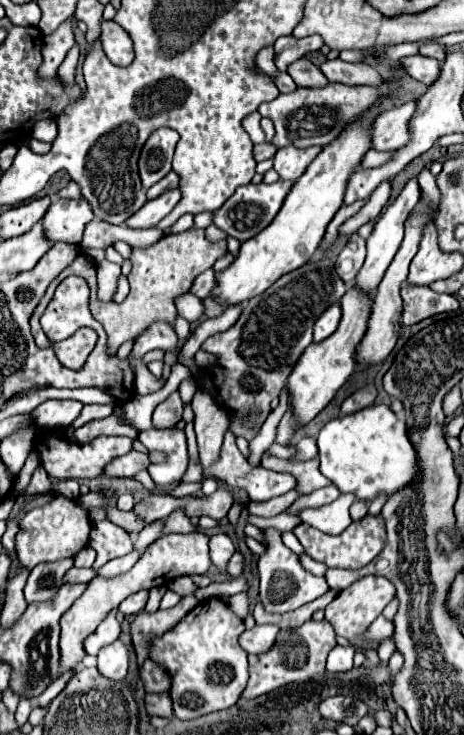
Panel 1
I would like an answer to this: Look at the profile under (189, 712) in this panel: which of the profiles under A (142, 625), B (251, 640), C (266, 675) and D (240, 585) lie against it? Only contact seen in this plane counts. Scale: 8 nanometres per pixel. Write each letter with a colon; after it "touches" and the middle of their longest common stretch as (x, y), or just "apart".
A: touches (168, 630)
B: touches (240, 643)
C: touches (248, 677)
D: touches (208, 598)

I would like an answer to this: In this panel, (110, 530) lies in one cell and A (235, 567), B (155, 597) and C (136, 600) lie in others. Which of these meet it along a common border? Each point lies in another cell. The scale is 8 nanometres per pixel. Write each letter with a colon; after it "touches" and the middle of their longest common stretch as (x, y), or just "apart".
A: apart
B: apart
C: apart

